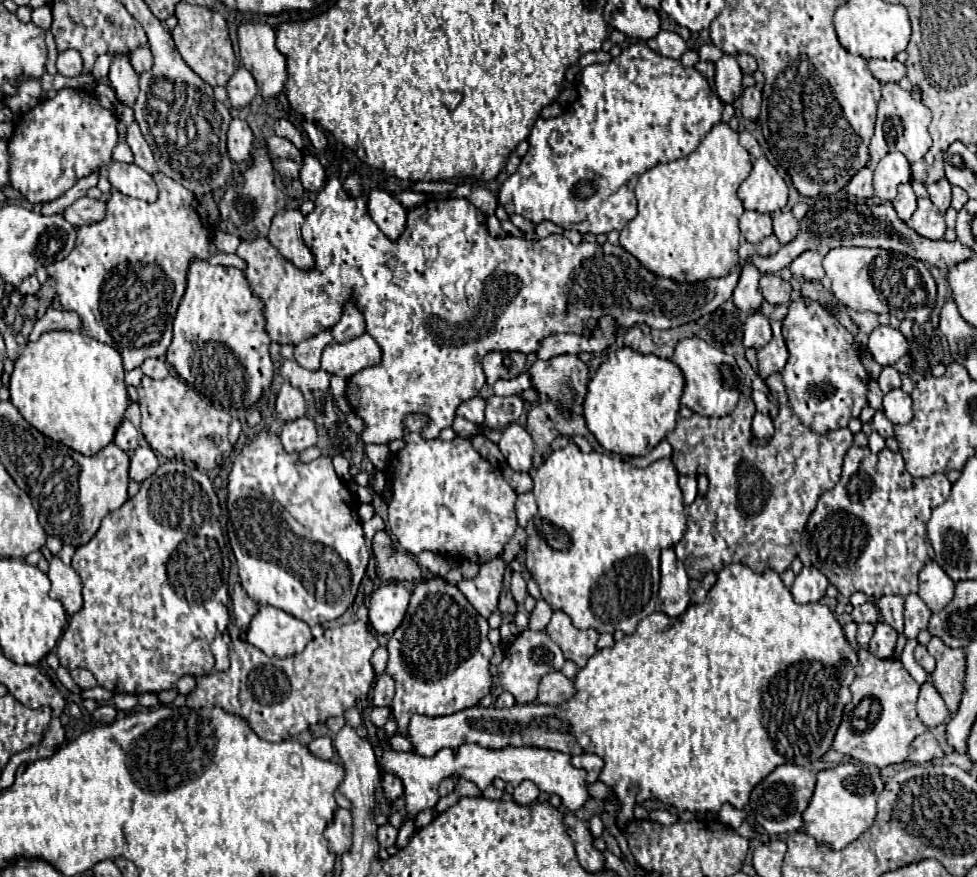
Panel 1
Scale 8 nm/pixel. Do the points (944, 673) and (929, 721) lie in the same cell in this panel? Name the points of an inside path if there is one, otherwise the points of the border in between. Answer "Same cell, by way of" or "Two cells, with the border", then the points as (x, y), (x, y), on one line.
Two cells, with the border (930, 681), (932, 681), (933, 686), (945, 701), (951, 716)

